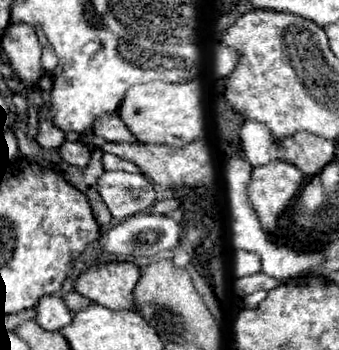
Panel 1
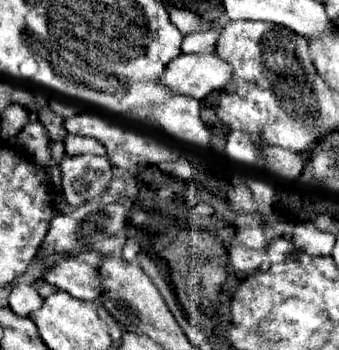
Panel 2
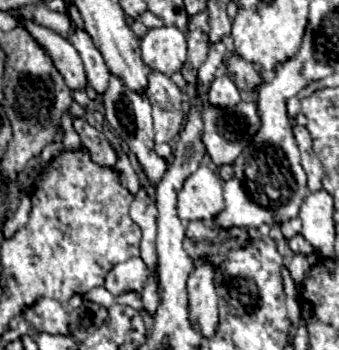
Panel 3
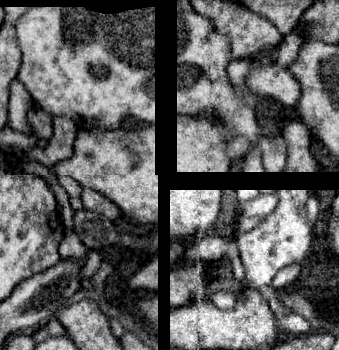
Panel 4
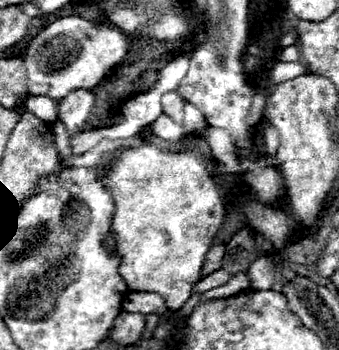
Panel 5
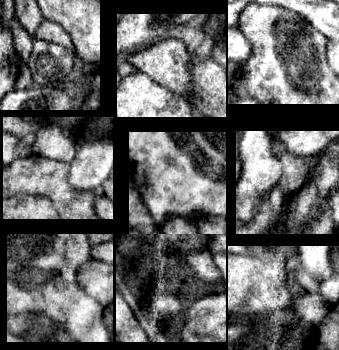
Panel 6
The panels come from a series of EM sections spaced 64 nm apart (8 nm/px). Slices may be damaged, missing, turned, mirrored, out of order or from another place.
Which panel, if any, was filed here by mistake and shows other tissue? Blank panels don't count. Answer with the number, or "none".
3

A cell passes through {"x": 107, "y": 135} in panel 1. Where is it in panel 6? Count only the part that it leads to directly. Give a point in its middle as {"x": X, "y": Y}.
{"x": 183, "y": 233}

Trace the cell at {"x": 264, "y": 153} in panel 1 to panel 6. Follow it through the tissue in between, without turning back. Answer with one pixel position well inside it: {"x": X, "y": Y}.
{"x": 261, "y": 171}

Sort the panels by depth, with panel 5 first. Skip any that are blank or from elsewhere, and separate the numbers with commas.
5, 4, 6, 2, 1

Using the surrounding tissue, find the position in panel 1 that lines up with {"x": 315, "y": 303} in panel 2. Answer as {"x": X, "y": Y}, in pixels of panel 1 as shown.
{"x": 315, "y": 330}

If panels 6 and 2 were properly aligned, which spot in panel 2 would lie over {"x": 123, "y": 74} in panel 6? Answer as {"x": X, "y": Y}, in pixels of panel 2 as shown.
{"x": 49, "y": 296}

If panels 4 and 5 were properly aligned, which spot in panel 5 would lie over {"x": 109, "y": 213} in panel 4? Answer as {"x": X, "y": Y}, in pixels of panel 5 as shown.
{"x": 219, "y": 248}

